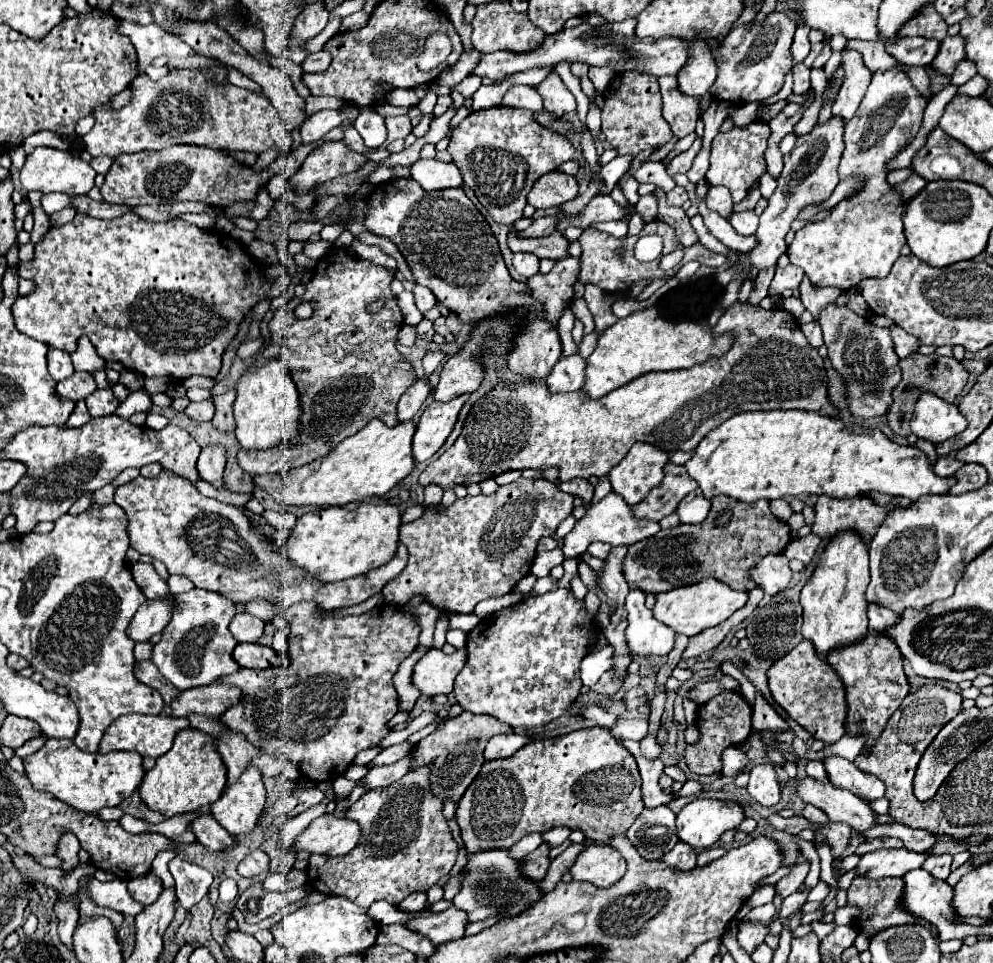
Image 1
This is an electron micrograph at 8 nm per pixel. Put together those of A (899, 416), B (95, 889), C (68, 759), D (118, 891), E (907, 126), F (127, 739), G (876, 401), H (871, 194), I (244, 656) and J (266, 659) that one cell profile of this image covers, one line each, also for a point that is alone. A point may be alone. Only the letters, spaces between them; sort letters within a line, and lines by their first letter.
A
B D
C
E H
F
G
I J

